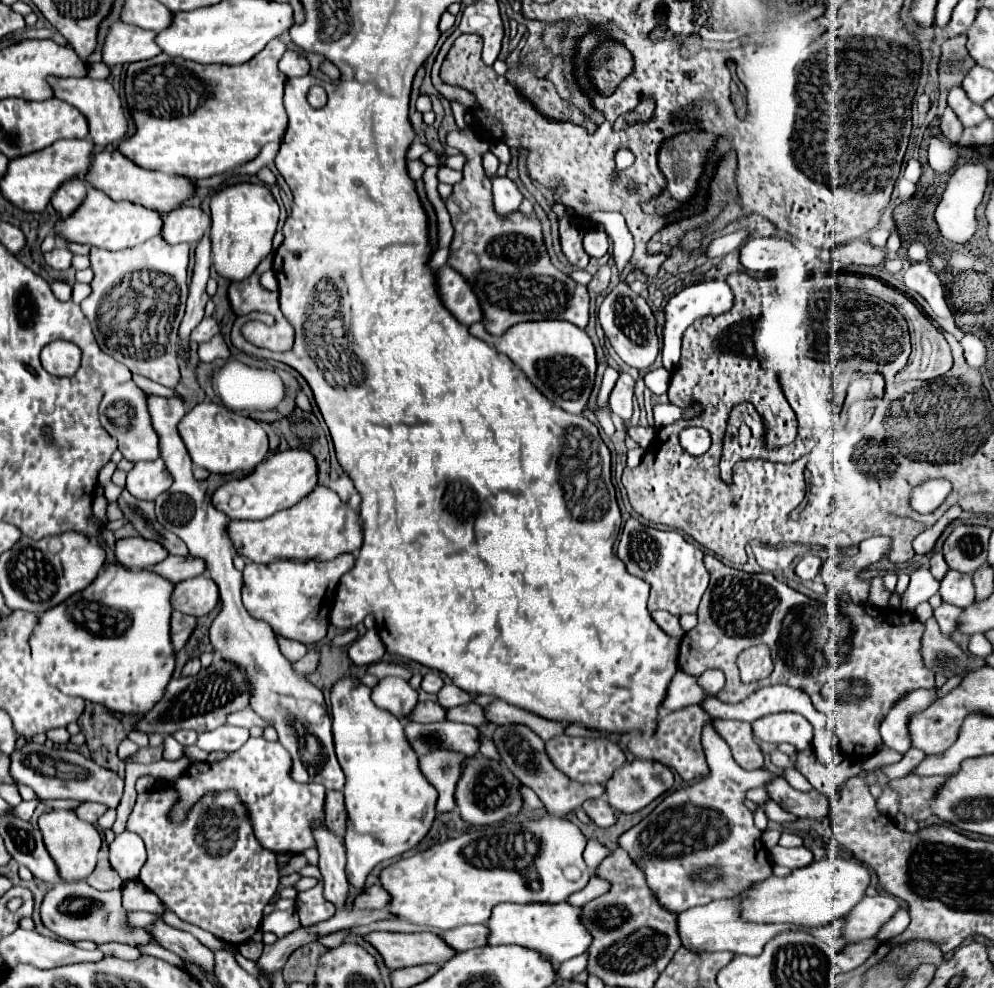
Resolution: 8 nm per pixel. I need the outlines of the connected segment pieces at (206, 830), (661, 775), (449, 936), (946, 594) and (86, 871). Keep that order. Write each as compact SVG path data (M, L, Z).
M158 785L138 795L128 817L126 831L140 835L148 851L148 859L140 871L142 885L158 895L160 901L182 921L198 925L230 945L240 945L252 939L252 935L260 929L262 909L270 903L280 883L276 855L268 849L262 849L254 837L250 815L238 795L226 797L222 791L206 793L188 809L190 813L186 815L186 821L170 821L170 813L176 803L178 791L168 785Z
M634 759L626 765L622 765L608 783L604 783L606 789L606 801L610 803L610 807L614 811L620 813L636 813L640 809L644 809L648 803L652 803L656 797L660 797L662 793L666 793L670 787L674 785L674 775L672 771L662 765L662 763L652 763L652 761L642 761L642 759Z
M462 925L462 927L444 931L442 939L454 951L466 951L466 949L474 949L474 947L484 947L486 933L488 933L486 925Z
M948 571L944 579L940 581L940 595L946 603L952 603L960 609L966 605L974 603L974 583L972 575L968 573L958 573L958 571Z
M50 811L44 813L38 819L42 837L44 837L44 845L50 853L50 857L54 859L56 867L58 867L58 875L62 881L66 883L76 883L76 881L84 881L96 867L98 861L98 851L102 847L102 839L100 833L94 825L80 821L78 817L74 817L74 813L70 811Z

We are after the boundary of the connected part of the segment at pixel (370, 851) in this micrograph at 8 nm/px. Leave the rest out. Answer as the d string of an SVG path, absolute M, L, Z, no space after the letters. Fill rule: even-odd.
M342 679L332 687L332 733L334 733L334 745L336 755L340 761L340 767L346 775L344 785L344 805L346 805L346 875L348 881L362 889L364 879L368 873L386 859L398 857L410 849L414 849L430 831L434 819L436 819L436 799L438 793L434 785L424 777L424 773L418 767L418 755L410 749L398 717L392 713L378 709L370 699L370 687L360 685L356 679Z

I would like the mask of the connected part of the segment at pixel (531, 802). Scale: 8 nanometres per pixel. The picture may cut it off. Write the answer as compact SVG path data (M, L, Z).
M522 787L522 795L524 795L524 803L526 803L526 807L530 807L530 809L544 809L542 801L538 799L538 795L536 795L532 789Z

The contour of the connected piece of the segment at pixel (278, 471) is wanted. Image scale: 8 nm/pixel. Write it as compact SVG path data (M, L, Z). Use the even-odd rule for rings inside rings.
M278 451L270 455L266 461L262 461L254 471L244 473L242 477L236 477L218 487L212 495L212 505L230 519L266 519L276 511L292 507L302 497L306 497L316 487L316 479L316 461L308 451ZM234 495L242 499L242 505L238 509L230 507L230 499Z

